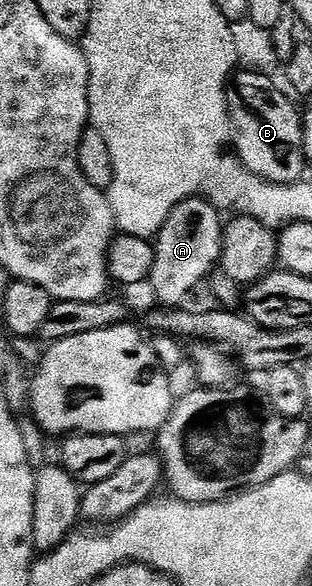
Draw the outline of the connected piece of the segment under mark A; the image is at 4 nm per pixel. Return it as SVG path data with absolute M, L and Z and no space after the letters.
M183 199L166 217L160 234L155 236L156 260L152 266L150 284L157 304L176 309L200 282L217 270L224 240L224 223L221 212L207 199Z

